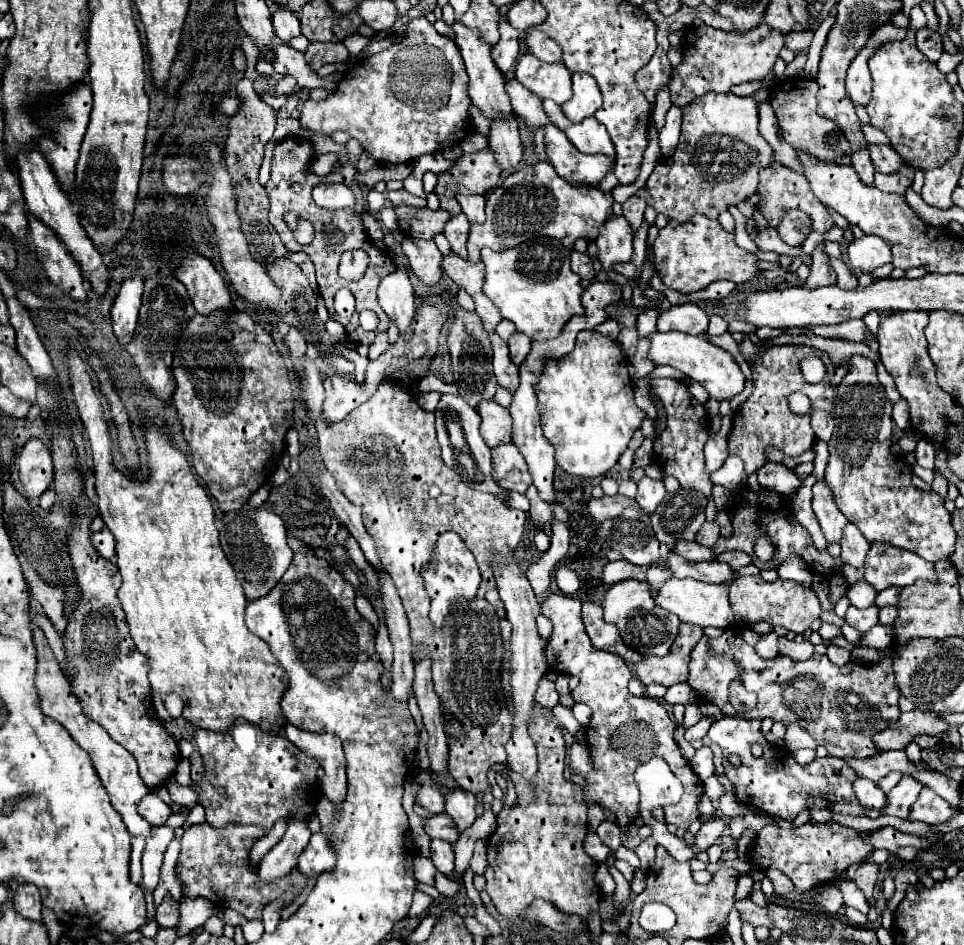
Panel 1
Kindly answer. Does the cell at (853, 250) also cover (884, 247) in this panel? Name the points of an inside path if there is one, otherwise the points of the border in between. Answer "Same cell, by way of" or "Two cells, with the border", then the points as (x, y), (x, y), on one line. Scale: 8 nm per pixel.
Same cell, by way of (867, 245)

